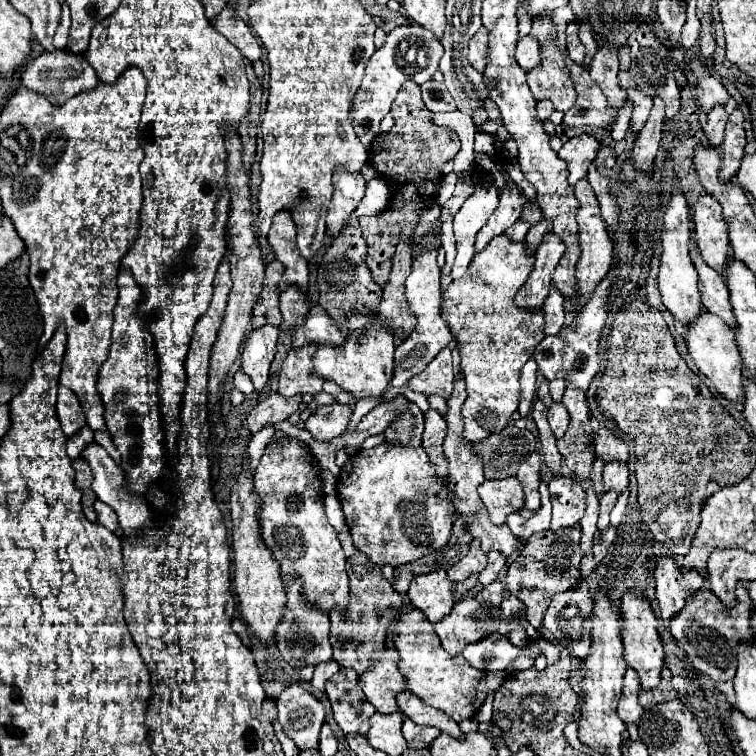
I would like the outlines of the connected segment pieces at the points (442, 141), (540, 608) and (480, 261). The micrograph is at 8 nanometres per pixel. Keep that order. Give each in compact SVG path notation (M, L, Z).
M406 81L396 95L392 103L392 117L394 127L390 133L380 133L370 151L370 165L378 171L378 175L388 183L392 197L388 203L388 209L376 217L360 217L362 235L368 243L368 269L372 273L372 279L384 287L390 275L390 265L394 257L394 247L400 239L414 241L414 227L420 217L420 209L434 201L434 195L438 187L428 187L428 183L440 181L440 169L446 161L454 159L454 155L460 151L458 135L448 127L434 125L430 117L432 112L426 108L420 87L414 81Z
M558 529L558 531L542 531L534 533L526 545L522 554L508 567L505 584L511 595L520 599L528 607L528 621L532 627L540 627L542 619L546 615L546 609L550 607L550 599L560 593L568 591L580 581L580 529Z
M506 235L494 237L480 253L474 255L466 275L462 279L454 279L448 285L448 289L442 293L442 317L450 325L454 337L460 343L460 359L462 359L460 365L468 387L468 399L462 405L462 419L464 419L464 437L470 443L482 441L484 437L498 433L502 427L508 425L512 413L518 409L520 369L532 357L542 337L546 337L542 329L544 325L542 309L530 311L514 305L514 297L528 279L532 265L534 265L534 253L530 251L528 255L526 243L508 241Z

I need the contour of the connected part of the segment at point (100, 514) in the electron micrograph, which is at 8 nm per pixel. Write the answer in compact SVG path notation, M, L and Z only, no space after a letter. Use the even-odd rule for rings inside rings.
M94 501L94 509L96 509L96 523L110 529L112 533L118 531L118 517L114 513L112 507L108 507L106 503L100 503L100 501Z

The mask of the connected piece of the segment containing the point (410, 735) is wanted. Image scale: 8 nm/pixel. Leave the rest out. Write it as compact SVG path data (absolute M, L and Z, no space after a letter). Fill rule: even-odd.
M406 717L406 719L404 719L402 733L404 733L404 739L408 741L408 747L410 747L410 749L426 749L426 747L440 735L440 729L416 725L414 721L410 721L410 719Z

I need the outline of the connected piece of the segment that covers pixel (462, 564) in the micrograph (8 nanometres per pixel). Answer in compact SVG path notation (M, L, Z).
M474 539L472 545L470 545L470 551L464 559L460 559L456 565L452 565L448 569L448 577L452 581L464 581L466 577L474 575L474 573L480 573L488 563L488 557L486 553L480 549L480 541Z

